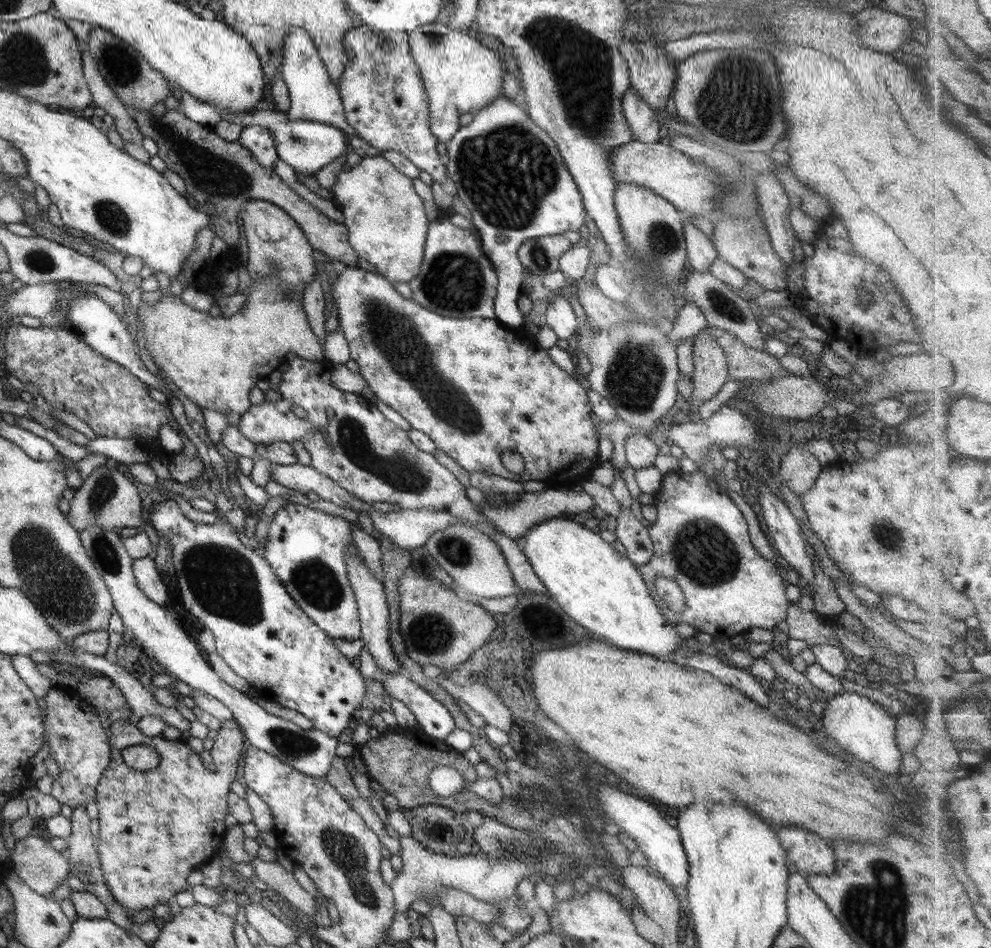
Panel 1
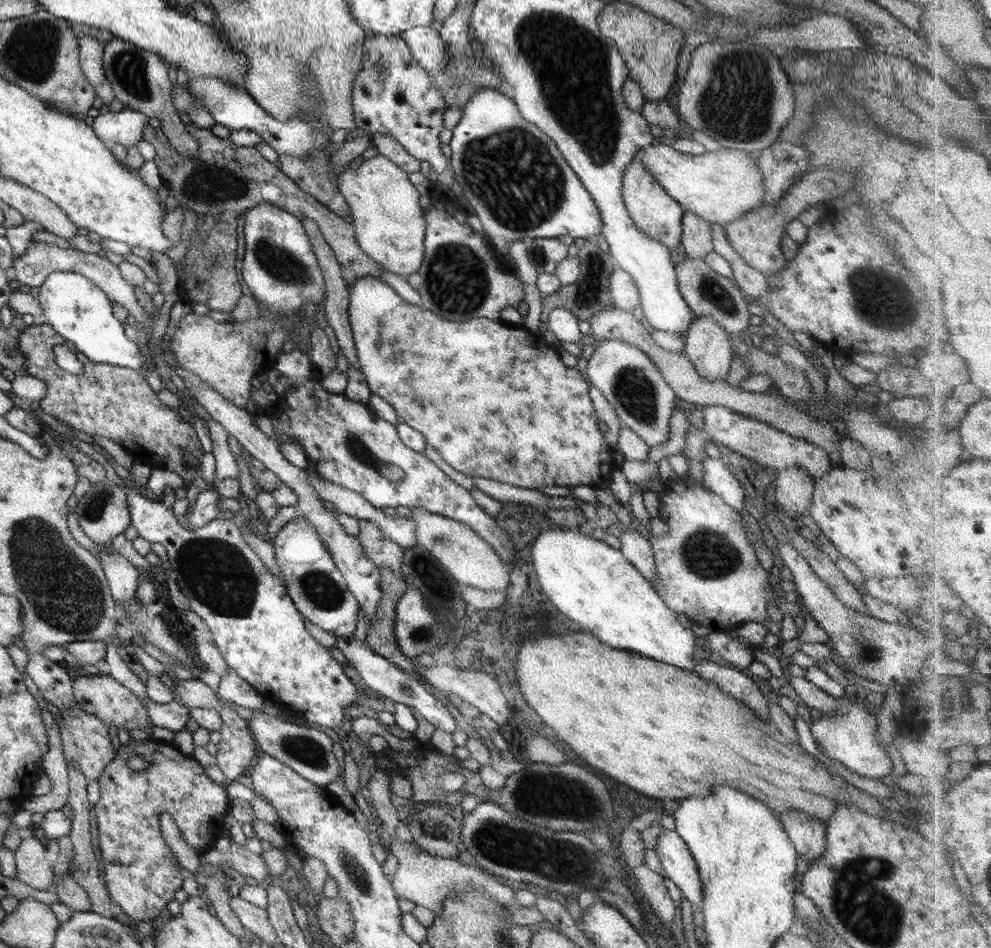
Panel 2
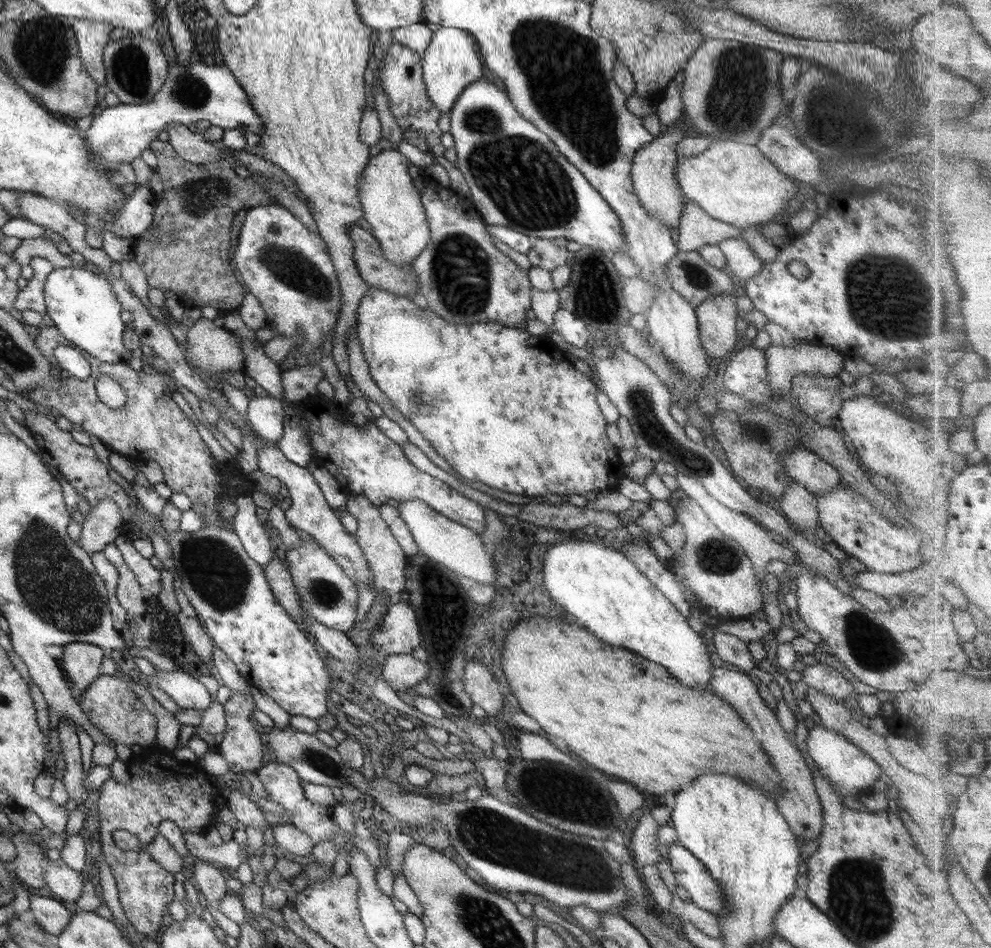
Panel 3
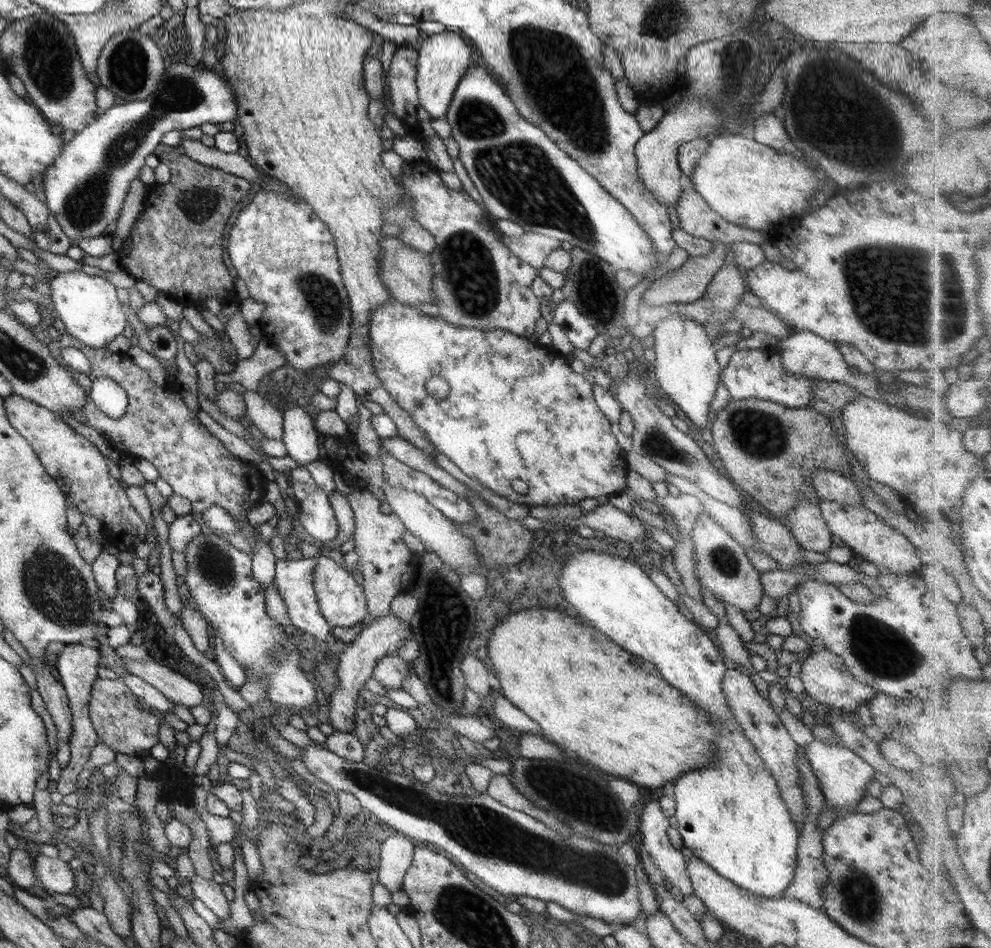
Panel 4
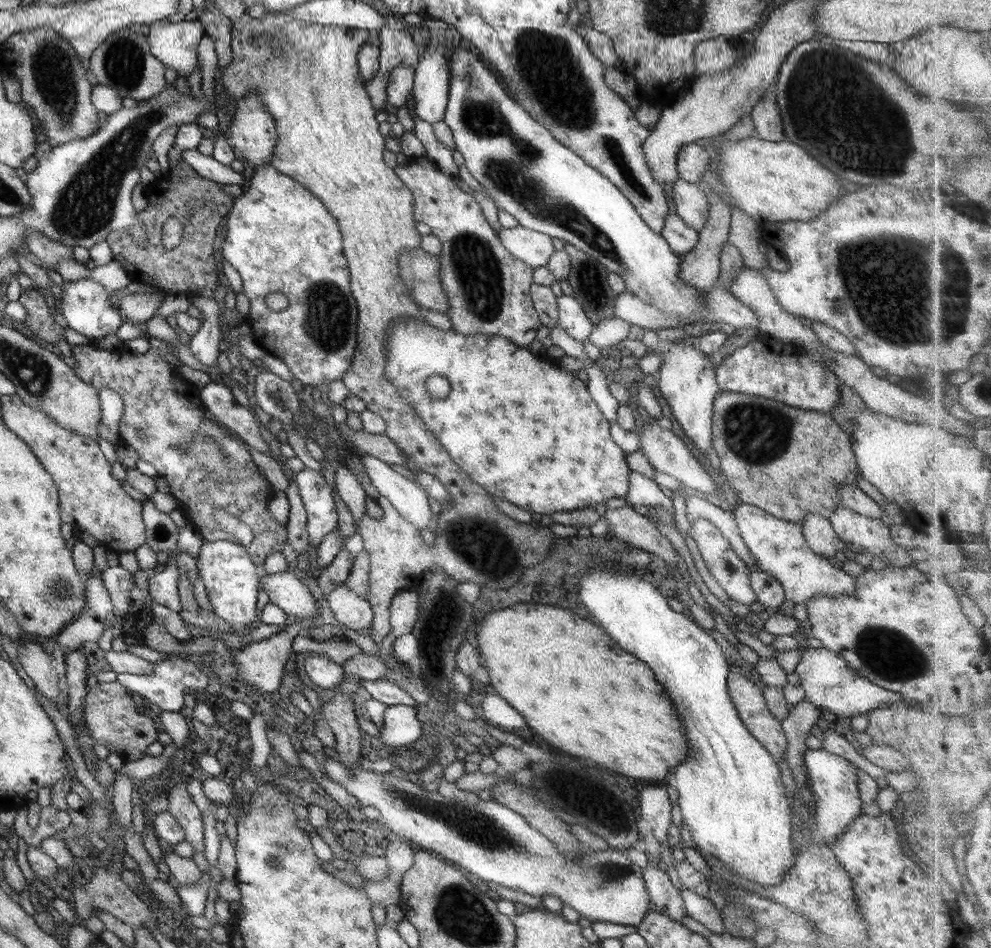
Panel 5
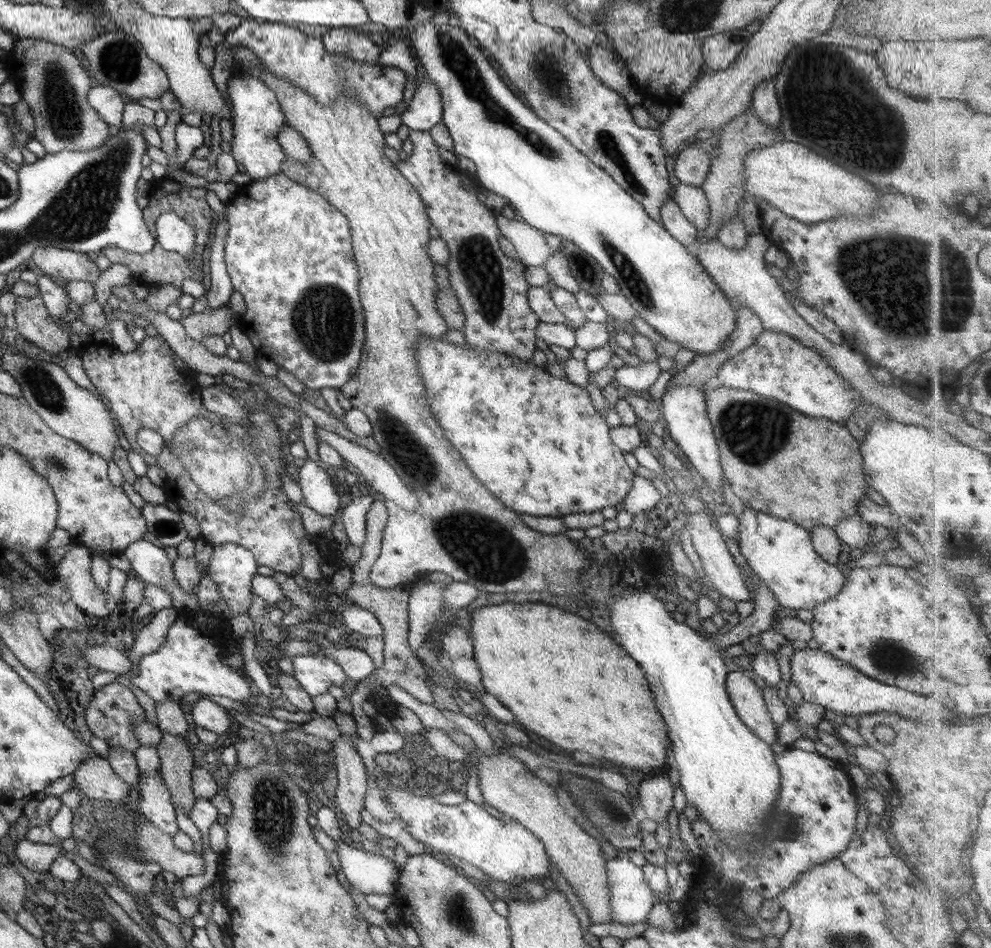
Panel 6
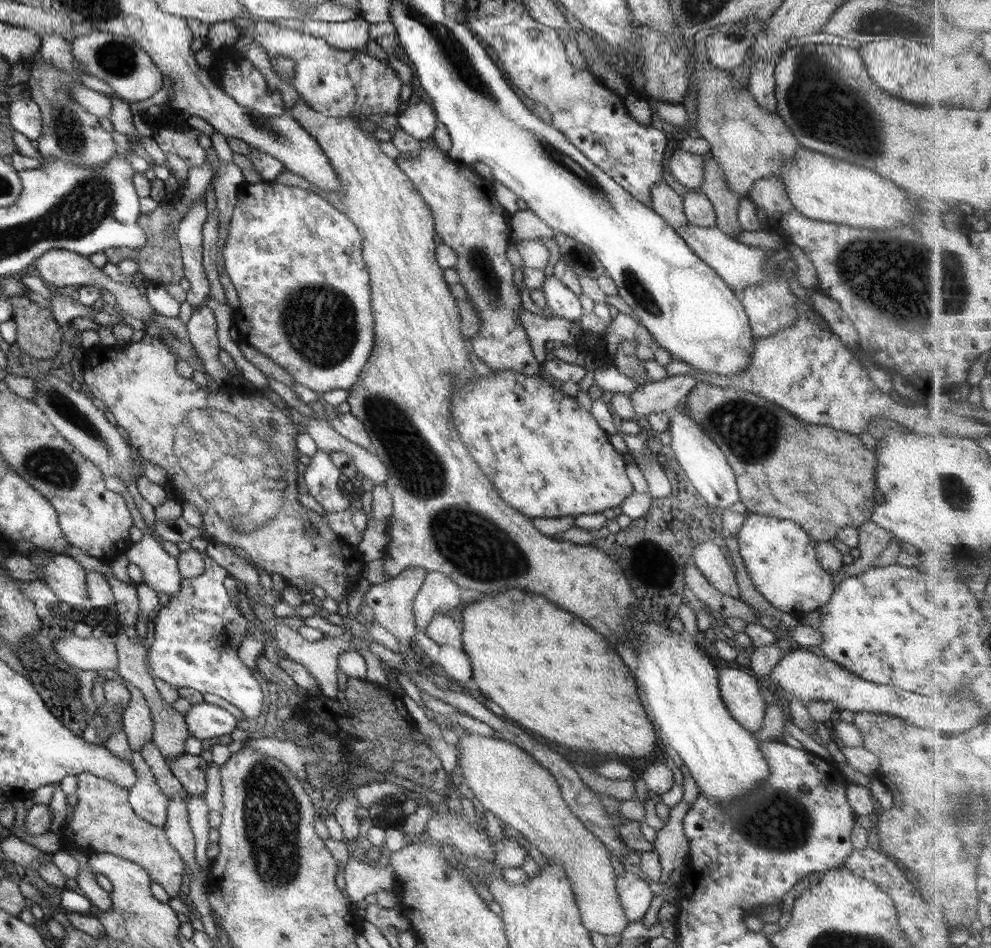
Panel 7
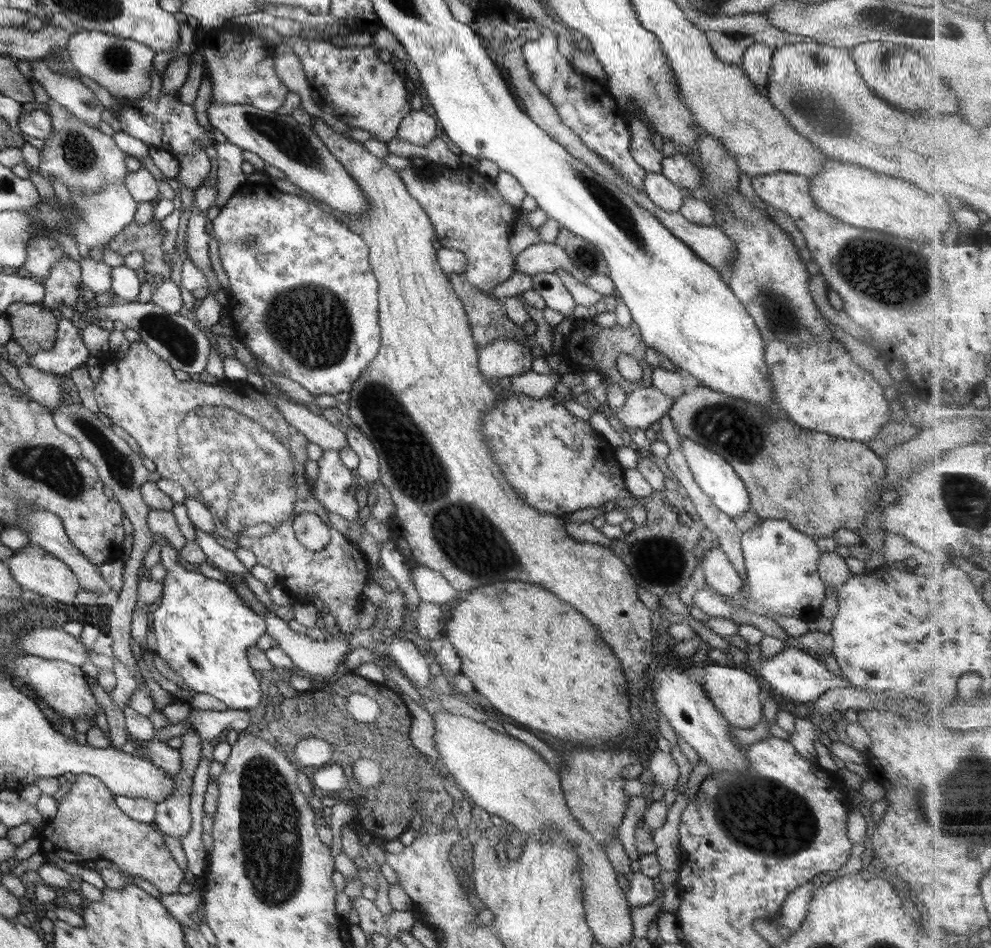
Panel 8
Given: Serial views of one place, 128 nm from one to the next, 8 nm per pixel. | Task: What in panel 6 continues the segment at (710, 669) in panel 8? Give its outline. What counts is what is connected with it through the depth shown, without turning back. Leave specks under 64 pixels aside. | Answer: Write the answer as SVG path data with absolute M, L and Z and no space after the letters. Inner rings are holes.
M741 670L727 672L725 690L739 721L759 740L776 748L777 726L771 721L762 691L755 686L750 676Z

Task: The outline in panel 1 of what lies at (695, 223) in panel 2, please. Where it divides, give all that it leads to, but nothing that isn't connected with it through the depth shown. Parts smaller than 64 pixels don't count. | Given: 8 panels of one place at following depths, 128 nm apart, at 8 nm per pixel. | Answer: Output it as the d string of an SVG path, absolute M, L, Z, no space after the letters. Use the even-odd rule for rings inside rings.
M689 220L683 221L682 232L689 266L697 272L708 270L717 257L717 250L712 242L702 234L701 230L692 226Z

